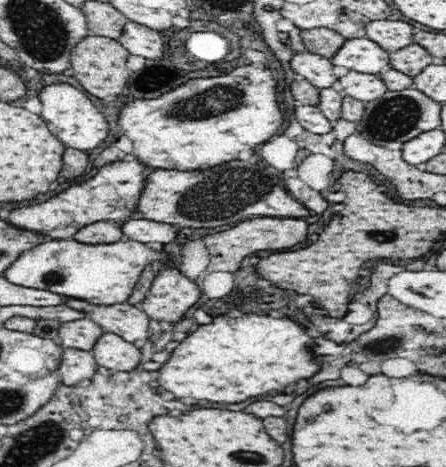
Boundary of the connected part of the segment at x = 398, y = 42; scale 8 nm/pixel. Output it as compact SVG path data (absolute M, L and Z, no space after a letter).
M400 19L372 21L365 24L366 36L387 53L414 43L414 27Z

